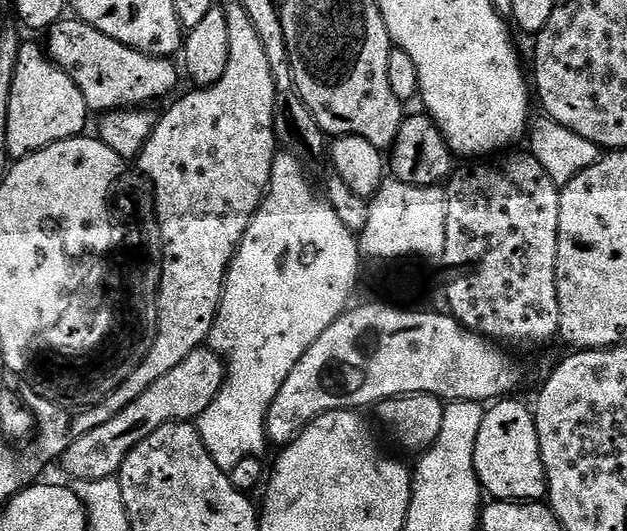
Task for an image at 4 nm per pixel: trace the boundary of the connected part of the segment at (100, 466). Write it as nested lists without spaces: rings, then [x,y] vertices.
[[[206,347],[194,349],[185,355],[181,363],[177,363],[177,367],[173,367],[173,371],[169,371],[169,375],[157,379],[157,383],[153,383],[145,395],[129,403],[125,411],[113,415],[109,423],[89,431],[89,435],[81,435],[75,440],[73,447],[69,447],[69,451],[65,451],[61,458],[61,466],[68,473],[68,478],[71,481],[88,481],[116,476],[129,451],[133,451],[137,443],[149,439],[157,427],[174,421],[191,423],[198,419],[213,403],[213,399],[217,399],[224,376],[225,362],[222,357]]]

